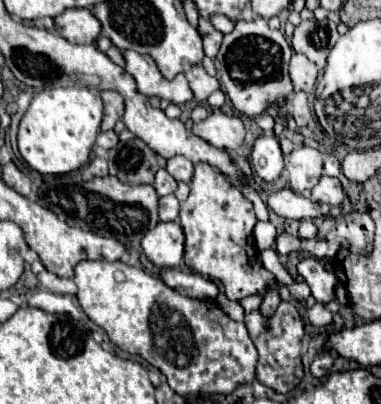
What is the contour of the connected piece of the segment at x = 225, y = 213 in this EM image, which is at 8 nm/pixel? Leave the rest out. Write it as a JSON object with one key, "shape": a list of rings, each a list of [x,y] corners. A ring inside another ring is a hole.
{"shape":[[[196,164],[194,176],[190,182],[190,196],[180,204],[180,224],[186,236],[184,242],[184,262],[192,272],[198,272],[210,280],[220,280],[224,284],[224,294],[228,300],[242,300],[252,294],[264,294],[264,288],[274,282],[274,276],[258,264],[258,250],[254,246],[252,228],[256,224],[256,214],[252,202],[246,200],[238,186],[230,184],[228,178],[210,164]]]}

